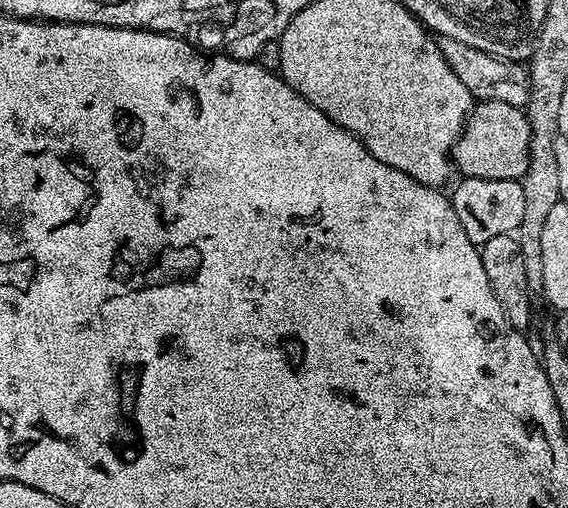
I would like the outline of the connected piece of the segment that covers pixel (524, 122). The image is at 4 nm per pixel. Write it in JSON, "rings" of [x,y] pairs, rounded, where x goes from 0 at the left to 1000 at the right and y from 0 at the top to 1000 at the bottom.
{"rings":[[[849,197],[819,240],[819,256],[801,293],[801,331],[813,348],[915,354],[931,325],[933,287],[931,230],[919,215],[893,209],[893,201]]]}

